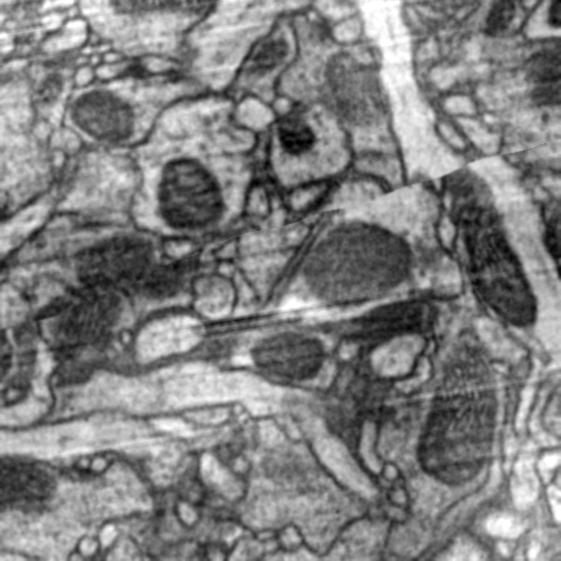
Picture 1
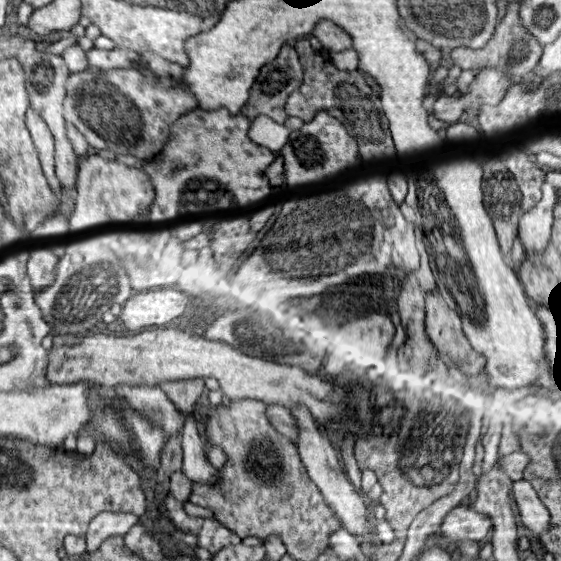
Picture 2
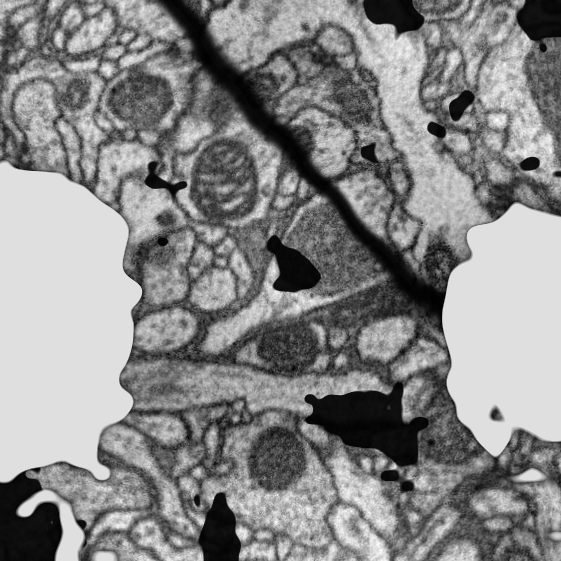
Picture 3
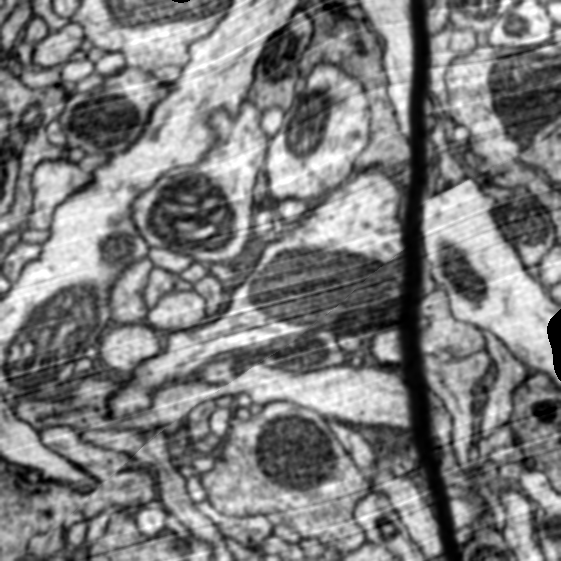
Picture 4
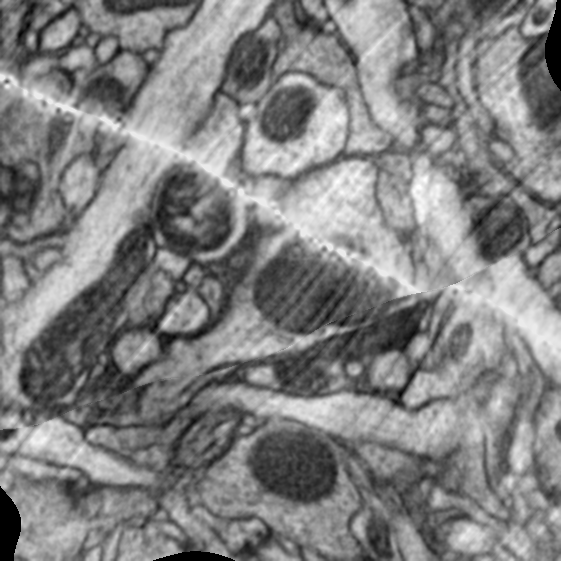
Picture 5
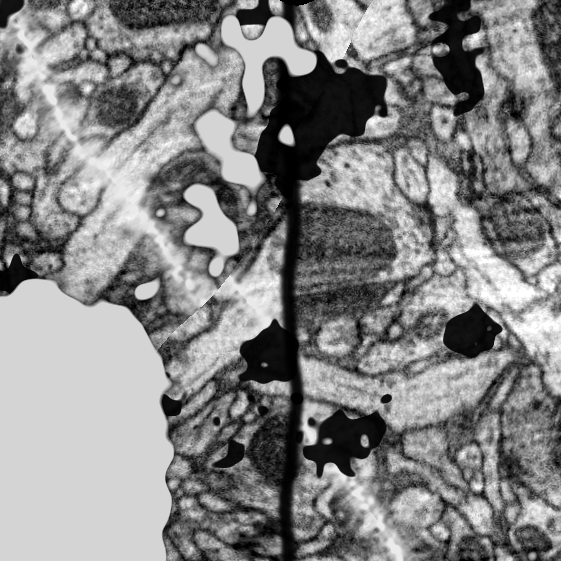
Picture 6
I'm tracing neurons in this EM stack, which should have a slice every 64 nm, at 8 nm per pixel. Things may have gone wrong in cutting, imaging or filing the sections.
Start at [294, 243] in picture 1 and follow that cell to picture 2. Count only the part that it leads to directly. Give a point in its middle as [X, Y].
[259, 220]

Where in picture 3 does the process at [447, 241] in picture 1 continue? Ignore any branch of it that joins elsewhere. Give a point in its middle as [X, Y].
[403, 231]

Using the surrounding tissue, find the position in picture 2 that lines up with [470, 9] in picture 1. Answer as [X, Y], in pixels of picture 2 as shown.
[489, 38]

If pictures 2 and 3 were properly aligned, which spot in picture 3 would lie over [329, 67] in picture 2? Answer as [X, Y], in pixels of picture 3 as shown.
[330, 69]

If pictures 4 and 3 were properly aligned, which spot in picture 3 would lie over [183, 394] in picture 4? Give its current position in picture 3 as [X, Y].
[215, 380]

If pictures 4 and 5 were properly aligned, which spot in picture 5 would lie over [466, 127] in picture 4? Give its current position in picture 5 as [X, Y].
[491, 118]

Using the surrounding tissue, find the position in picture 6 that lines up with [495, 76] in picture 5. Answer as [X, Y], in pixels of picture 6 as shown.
[506, 34]

